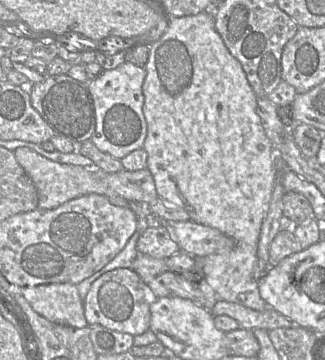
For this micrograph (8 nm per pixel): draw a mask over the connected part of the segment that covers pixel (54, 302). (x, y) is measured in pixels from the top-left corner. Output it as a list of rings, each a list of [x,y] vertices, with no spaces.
[[[52,283],[21,287],[21,295],[36,313],[50,322],[74,328],[88,326],[83,300],[75,284]]]

